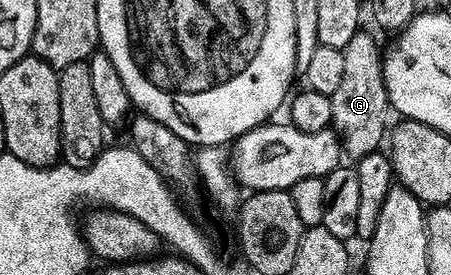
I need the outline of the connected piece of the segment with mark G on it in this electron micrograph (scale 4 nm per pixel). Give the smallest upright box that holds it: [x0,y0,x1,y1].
[332,30,390,161]

